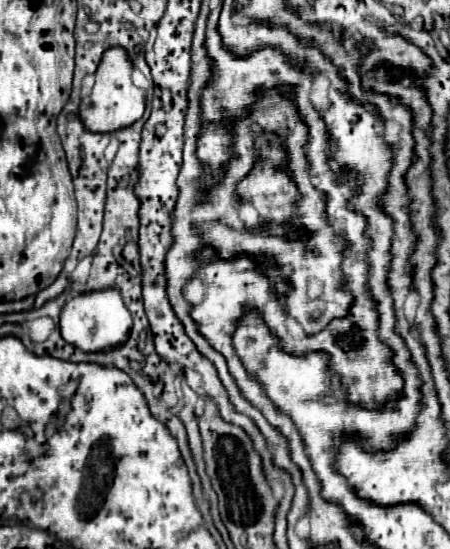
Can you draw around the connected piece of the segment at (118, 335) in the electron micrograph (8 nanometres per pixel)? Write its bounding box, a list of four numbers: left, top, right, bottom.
[61,288,131,352]

